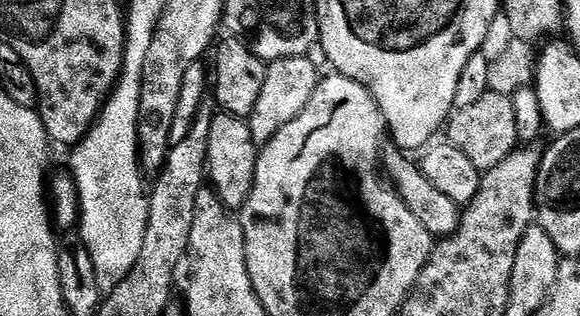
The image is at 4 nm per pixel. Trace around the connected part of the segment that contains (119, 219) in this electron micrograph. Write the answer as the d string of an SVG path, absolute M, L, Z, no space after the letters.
M137 86L131 88L116 87L107 97L98 120L87 132L84 140L74 145L71 156L70 175L74 176L79 187L79 211L81 213L77 225L83 231L81 242L89 250L89 258L93 258L93 266L97 270L97 286L106 294L117 290L123 279L137 266L137 258L141 258L141 246L145 242L145 226L149 222L149 188L143 185L141 169L141 153L139 150L139 107L141 106L141 90Z

